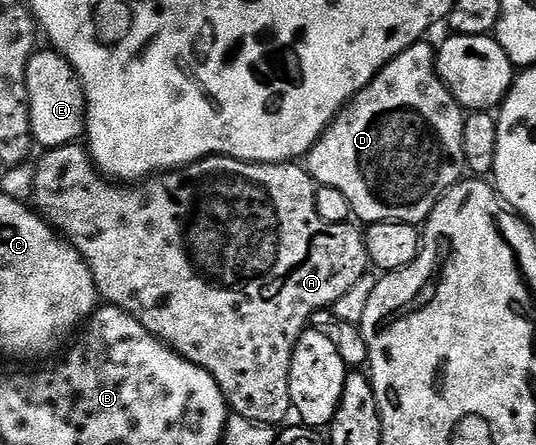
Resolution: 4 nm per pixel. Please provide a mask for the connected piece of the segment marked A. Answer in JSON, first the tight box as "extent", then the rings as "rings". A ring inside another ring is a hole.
{"extent":[33,143,371,425],"rings":[[[81,143],[65,144],[41,154],[43,156],[39,158],[38,164],[33,165],[33,207],[55,232],[65,237],[82,255],[82,259],[90,267],[99,297],[107,305],[123,308],[125,312],[132,314],[132,318],[136,318],[136,322],[140,322],[144,330],[168,345],[173,352],[179,352],[188,362],[208,370],[208,374],[216,378],[233,415],[243,416],[258,424],[281,425],[281,420],[292,412],[288,386],[292,350],[300,334],[306,331],[310,315],[319,312],[321,308],[330,308],[337,300],[344,298],[344,294],[348,294],[348,290],[352,290],[352,286],[356,286],[356,282],[360,282],[360,278],[367,275],[371,267],[363,229],[353,228],[353,223],[350,222],[324,222],[324,218],[316,214],[316,185],[309,171],[298,162],[253,164],[231,156],[212,155],[187,164],[184,168],[175,168],[172,172],[159,172],[133,186],[123,186],[121,183],[111,182],[94,167],[89,151]]]}

